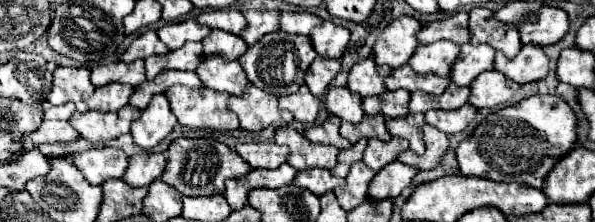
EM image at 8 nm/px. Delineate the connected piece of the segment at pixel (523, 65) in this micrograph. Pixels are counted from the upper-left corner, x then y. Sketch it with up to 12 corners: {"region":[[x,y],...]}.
{"region":[[524,45],[514,59],[496,51],[494,69],[524,85],[548,75],[542,47]]}

